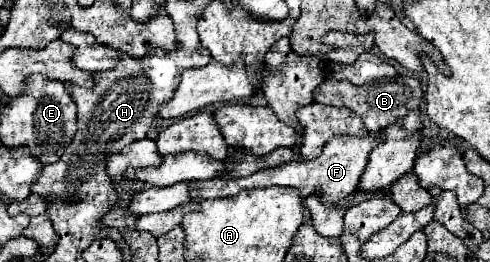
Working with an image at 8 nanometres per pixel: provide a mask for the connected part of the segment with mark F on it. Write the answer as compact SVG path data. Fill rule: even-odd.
M370 133L366 137L348 137L348 135L334 135L322 149L322 155L316 159L300 159L300 161L290 161L284 163L282 167L272 167L272 169L262 169L256 171L254 175L248 177L240 177L240 179L206 179L206 181L192 181L192 201L200 201L200 199L218 199L218 197L230 197L236 195L244 189L252 189L252 187L294 187L300 189L302 197L308 197L310 193L314 193L316 189L320 189L322 193L322 201L324 203L340 203L344 201L348 195L352 195L358 187L360 175L366 171L366 163L370 157L370 151L374 147L378 147L384 141L384 133Z

